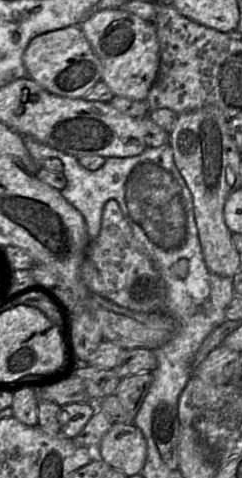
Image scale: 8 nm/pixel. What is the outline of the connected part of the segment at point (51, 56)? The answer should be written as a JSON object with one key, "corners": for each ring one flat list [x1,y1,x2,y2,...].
{"corners":[[68,26,34,37,24,52,23,63,27,76,46,91,68,98,83,98,102,77,102,64,80,26]]}

